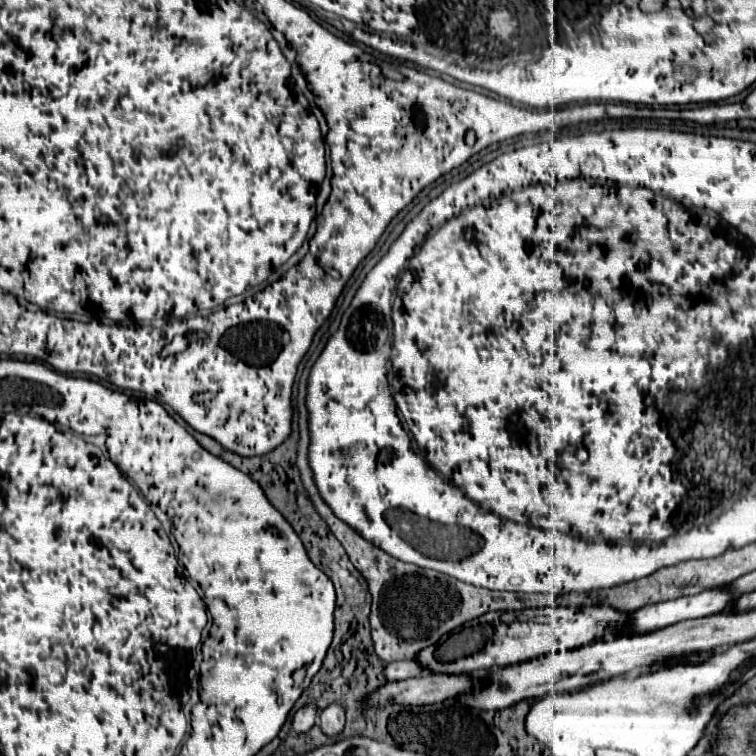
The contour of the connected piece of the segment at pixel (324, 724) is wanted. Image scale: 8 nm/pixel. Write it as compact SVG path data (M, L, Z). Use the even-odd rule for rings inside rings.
M329 705L327 709L323 709L319 713L319 727L327 737L335 737L343 731L345 725L345 711L343 707L337 705Z

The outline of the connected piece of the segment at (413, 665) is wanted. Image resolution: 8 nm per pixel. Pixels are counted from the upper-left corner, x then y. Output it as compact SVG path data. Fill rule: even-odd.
M395 661L395 663L387 663L383 669L383 675L389 681L401 681L401 679L417 677L423 673L427 671L423 667L417 667L417 661Z

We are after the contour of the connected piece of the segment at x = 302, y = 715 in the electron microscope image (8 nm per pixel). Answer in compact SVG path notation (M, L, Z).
M305 705L293 715L293 731L295 733L307 733L317 721L317 707Z

